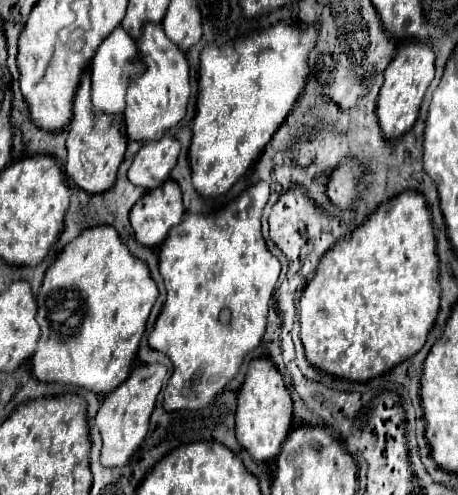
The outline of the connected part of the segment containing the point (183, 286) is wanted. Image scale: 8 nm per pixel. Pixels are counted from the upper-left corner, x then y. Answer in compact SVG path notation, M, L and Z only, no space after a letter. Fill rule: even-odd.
M260 181L248 187L234 203L230 203L222 211L208 215L186 213L182 223L174 227L168 233L166 241L160 245L160 275L164 279L168 297L154 323L148 343L152 349L164 351L174 365L174 373L168 381L168 387L164 389L166 411L200 409L208 405L216 397L216 393L220 393L226 383L238 373L238 367L242 365L246 353L256 349L264 335L270 297L280 275L280 261L268 251L260 233L260 217L268 201L268 191L268 183ZM222 309L230 309L232 313L228 323L220 323L218 319Z

